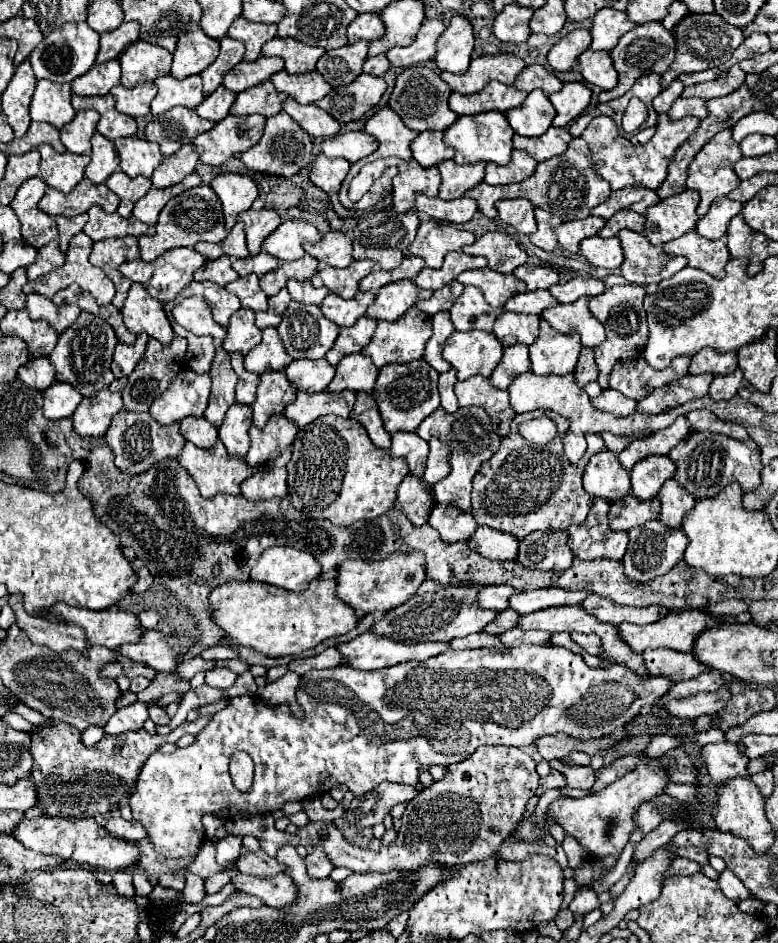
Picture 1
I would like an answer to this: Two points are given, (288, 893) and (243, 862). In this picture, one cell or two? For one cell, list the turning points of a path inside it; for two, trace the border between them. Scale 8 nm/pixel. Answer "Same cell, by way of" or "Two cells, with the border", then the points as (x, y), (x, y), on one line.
Two cells, with the border (239, 873), (249, 874), (250, 876), (266, 877), (275, 876), (276, 874), (286, 872)

